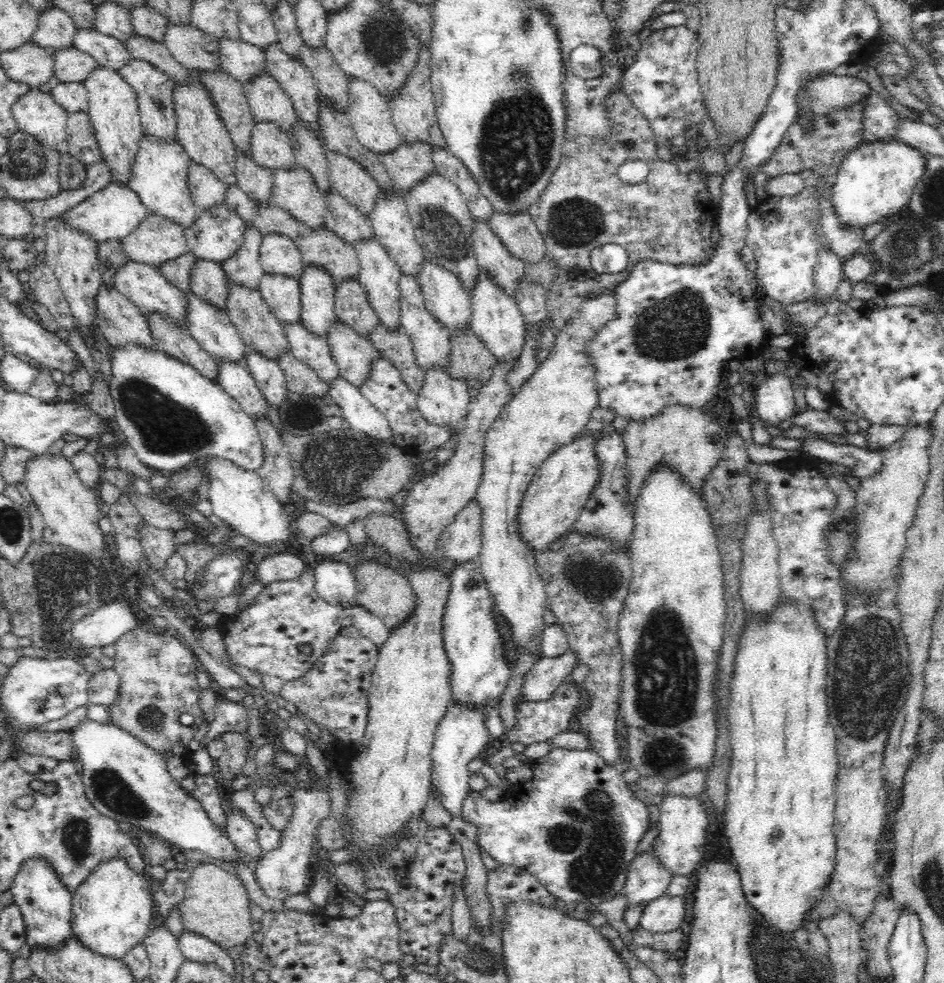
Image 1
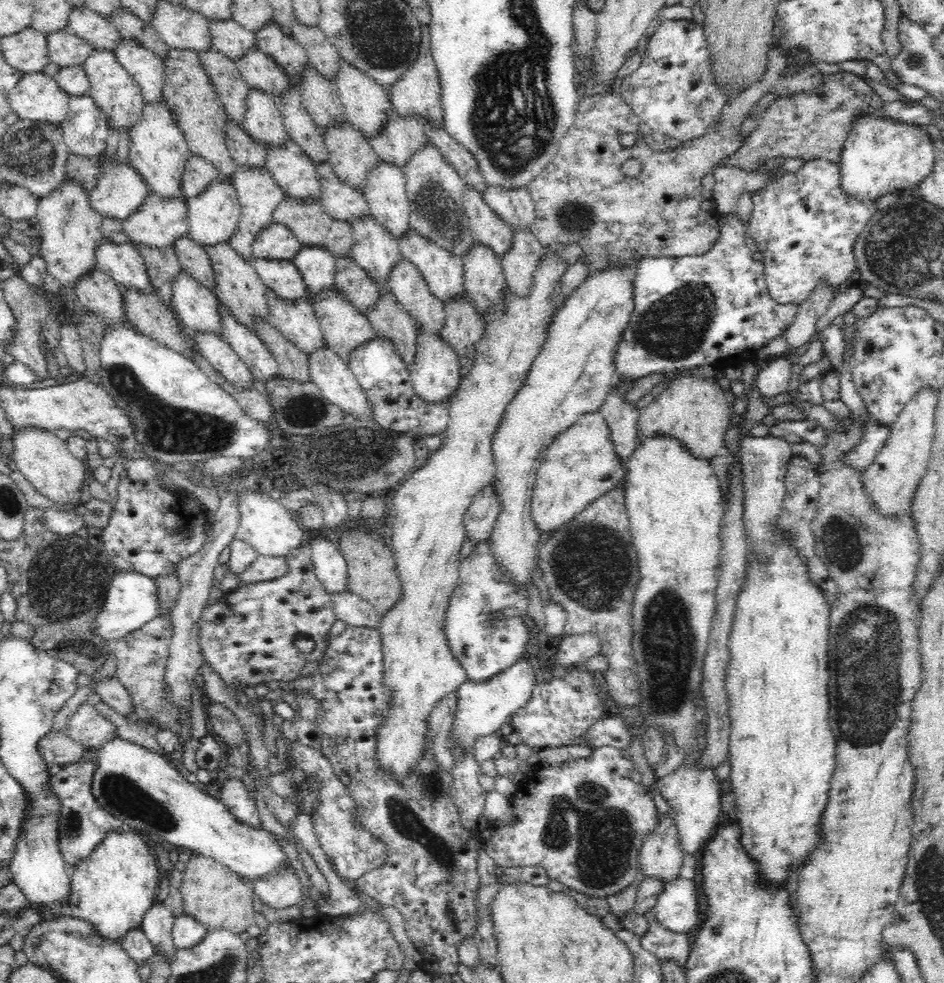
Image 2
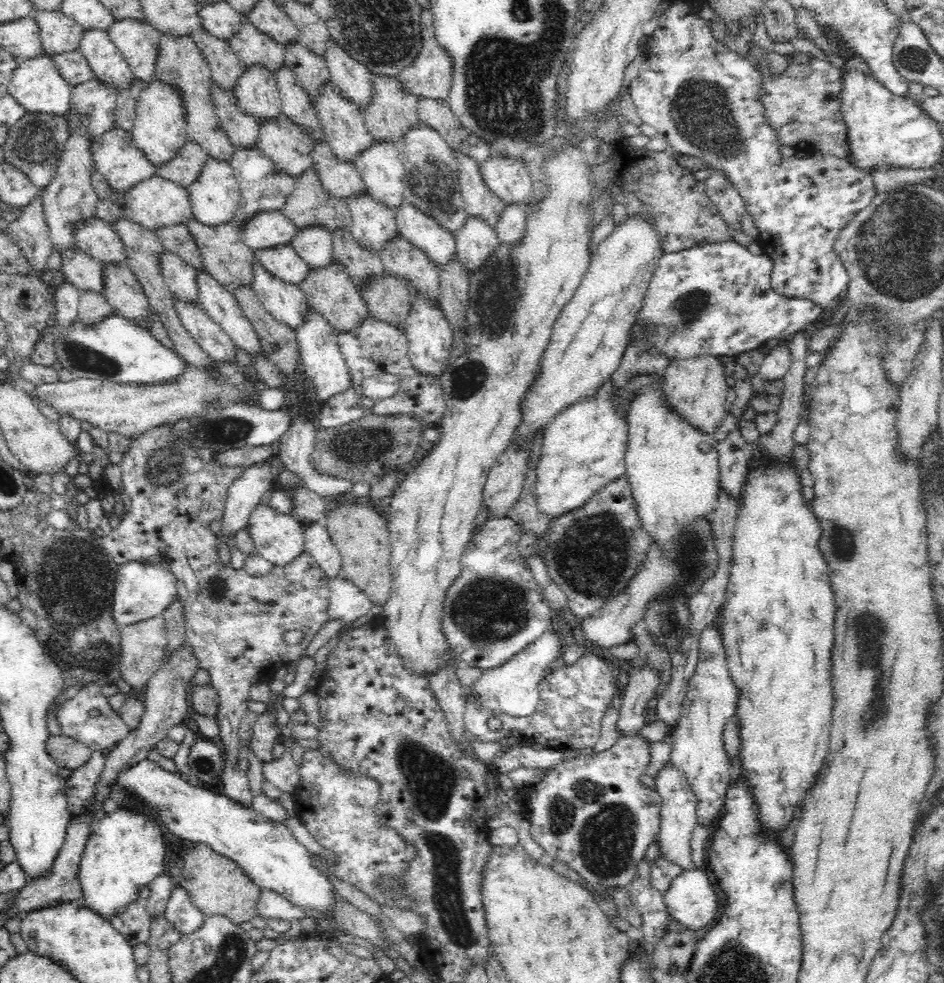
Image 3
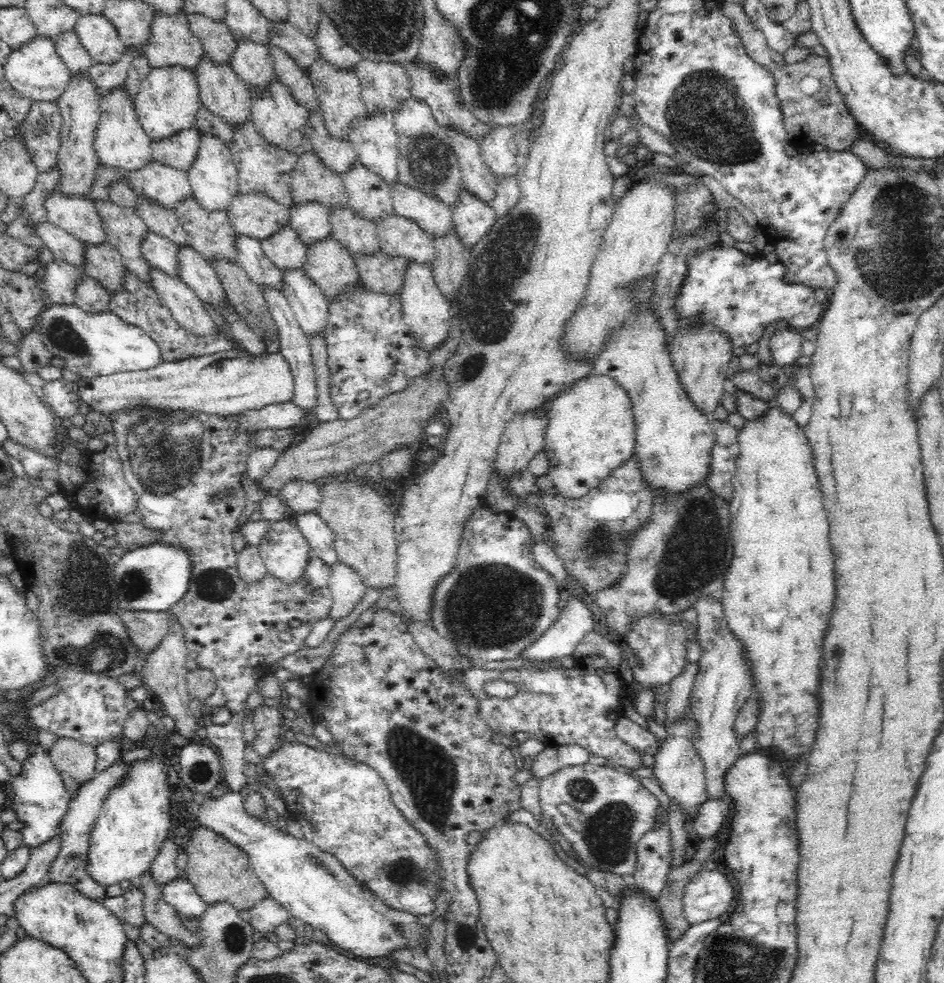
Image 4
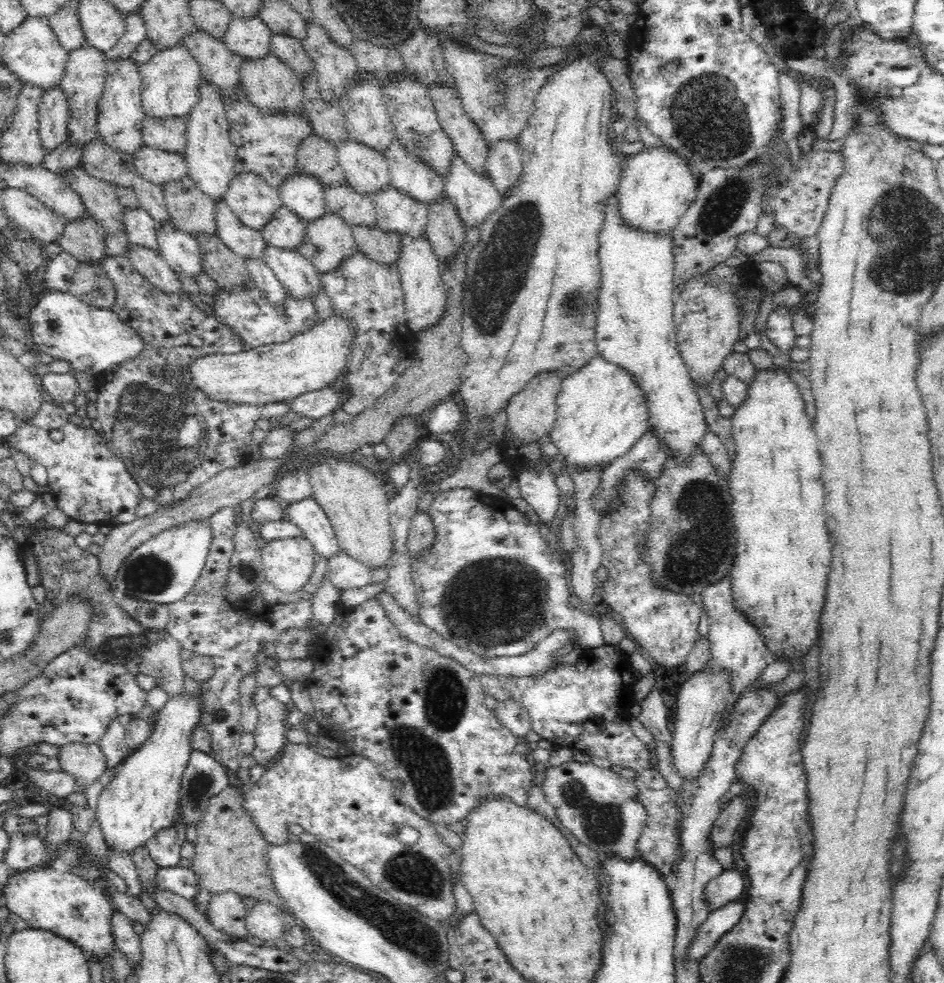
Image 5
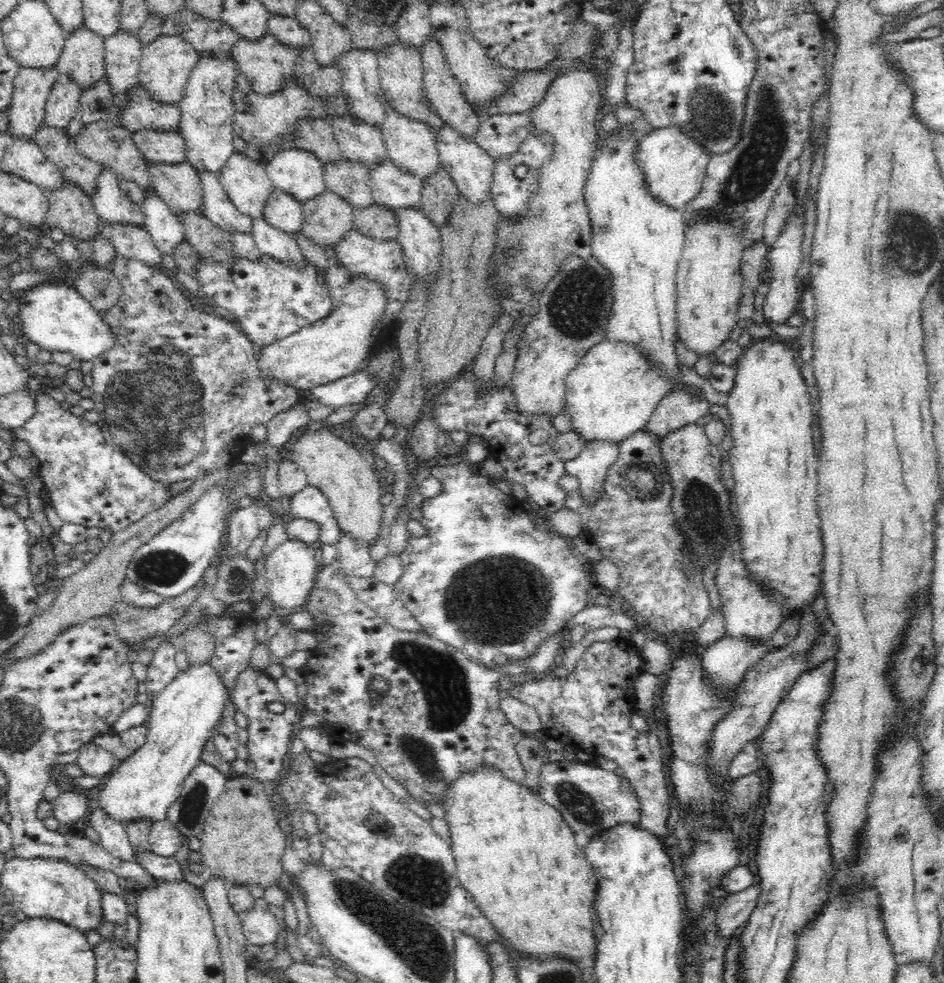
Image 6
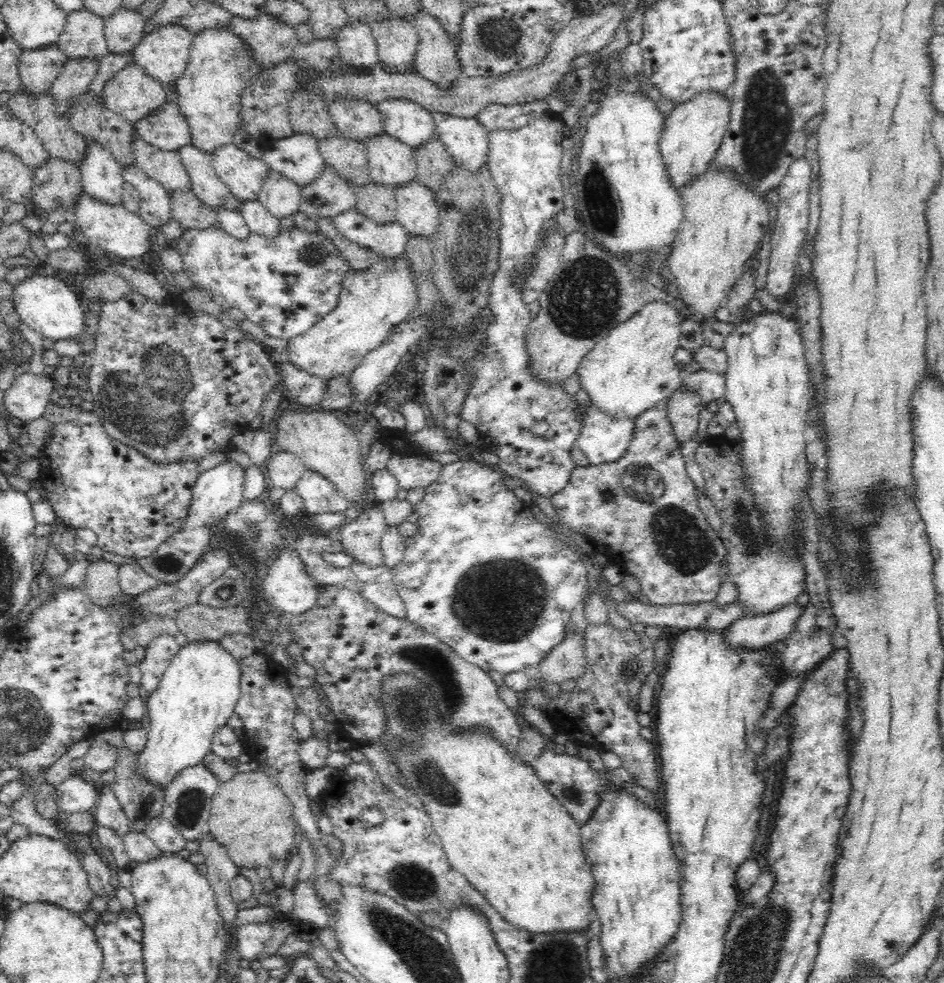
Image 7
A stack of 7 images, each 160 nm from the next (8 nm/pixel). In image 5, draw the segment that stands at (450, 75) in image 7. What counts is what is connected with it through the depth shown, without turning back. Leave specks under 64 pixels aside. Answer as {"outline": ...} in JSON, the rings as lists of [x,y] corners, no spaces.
{"outline":[[[432,85],[429,88],[429,96],[433,101],[439,123],[452,139],[458,155],[475,174],[486,176],[488,174],[486,139],[478,125],[461,106],[457,89],[452,89],[448,85]]]}

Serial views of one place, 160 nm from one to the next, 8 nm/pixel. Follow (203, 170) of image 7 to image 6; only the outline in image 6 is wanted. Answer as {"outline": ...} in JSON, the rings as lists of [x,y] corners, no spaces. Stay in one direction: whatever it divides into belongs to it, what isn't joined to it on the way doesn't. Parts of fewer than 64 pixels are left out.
{"outline":[[[199,172],[202,183],[203,206],[201,213],[224,232],[242,231],[251,234],[252,219],[243,215],[235,206],[227,193],[219,176],[212,172]]]}

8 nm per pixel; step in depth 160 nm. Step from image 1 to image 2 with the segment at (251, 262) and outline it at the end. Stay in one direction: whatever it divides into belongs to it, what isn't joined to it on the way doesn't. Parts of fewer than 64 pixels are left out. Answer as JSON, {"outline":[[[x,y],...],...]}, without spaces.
{"outline":[[[238,165],[238,170],[232,176],[231,184],[239,196],[242,210],[238,226],[236,226],[232,236],[229,238],[230,245],[244,259],[253,262],[256,258],[252,254],[252,243],[257,239],[261,230],[266,228],[267,224],[272,223],[272,214],[278,204],[287,197],[287,193],[276,183],[274,176],[265,167],[245,168],[245,166]]]}

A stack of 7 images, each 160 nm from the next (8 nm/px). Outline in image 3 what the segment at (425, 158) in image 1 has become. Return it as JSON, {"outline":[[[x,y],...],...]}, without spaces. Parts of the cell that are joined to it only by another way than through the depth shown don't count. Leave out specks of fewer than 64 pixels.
{"outline":[[[376,75],[373,88],[372,100],[368,104],[368,108],[364,108],[363,112],[365,126],[373,141],[392,141],[395,144],[398,139],[401,139],[401,136],[405,135],[405,132],[408,132],[421,120],[417,110],[419,100],[411,96],[402,87],[402,81],[394,76]]]}

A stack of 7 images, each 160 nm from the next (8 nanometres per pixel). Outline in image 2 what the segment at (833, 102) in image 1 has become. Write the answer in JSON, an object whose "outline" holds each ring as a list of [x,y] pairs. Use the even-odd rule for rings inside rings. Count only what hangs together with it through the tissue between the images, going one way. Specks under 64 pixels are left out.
{"outline":[[[776,46],[773,47],[768,52],[766,74],[756,86],[746,88],[742,94],[731,99],[704,136],[669,150],[662,150],[662,147],[655,146],[643,138],[642,123],[617,91],[604,96],[588,95],[578,104],[574,122],[564,133],[550,165],[526,186],[535,206],[535,219],[529,229],[544,248],[578,242],[583,249],[580,257],[588,263],[588,275],[606,270],[611,261],[625,265],[636,255],[646,258],[680,258],[708,252],[718,240],[720,213],[710,195],[702,187],[702,178],[711,173],[716,164],[720,164],[742,146],[744,141],[740,133],[742,121],[753,105],[767,93],[772,92],[778,97],[810,94],[810,92],[814,94],[823,83],[824,75],[813,66],[798,66],[798,70],[790,76],[787,74],[788,66],[789,54]],[[624,134],[634,134],[637,137],[635,145],[631,148],[622,147],[620,144],[620,136]],[[628,158],[637,158],[642,163],[642,172],[636,178],[629,178],[621,172],[622,164],[627,162]]]}

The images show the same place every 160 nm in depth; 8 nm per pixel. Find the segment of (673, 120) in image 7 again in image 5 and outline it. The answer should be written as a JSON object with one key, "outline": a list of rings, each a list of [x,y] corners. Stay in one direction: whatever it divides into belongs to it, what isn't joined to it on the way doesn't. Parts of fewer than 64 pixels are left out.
{"outline":[[[645,146],[640,152],[626,155],[616,190],[620,217],[636,229],[648,233],[672,234],[686,209],[694,202],[701,180],[692,173],[691,162],[674,149]]]}

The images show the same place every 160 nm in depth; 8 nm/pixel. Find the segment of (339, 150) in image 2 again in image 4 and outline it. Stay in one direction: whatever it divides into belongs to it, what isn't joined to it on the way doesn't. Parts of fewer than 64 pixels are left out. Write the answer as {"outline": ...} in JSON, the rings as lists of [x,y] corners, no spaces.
{"outline":[[[321,54],[318,62],[310,66],[307,76],[316,89],[321,114],[328,132],[334,139],[347,140],[349,126],[354,124],[354,120],[362,120],[367,116],[365,105],[361,100],[362,88],[355,71],[333,68]]]}

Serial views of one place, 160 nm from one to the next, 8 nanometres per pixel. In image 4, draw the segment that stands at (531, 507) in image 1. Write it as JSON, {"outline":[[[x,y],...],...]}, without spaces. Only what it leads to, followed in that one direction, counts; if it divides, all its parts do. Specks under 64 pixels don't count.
{"outline":[[[587,375],[574,381],[570,388],[562,391],[552,401],[548,412],[549,420],[546,426],[546,438],[543,450],[549,458],[549,468],[544,475],[547,488],[566,498],[579,499],[622,463],[625,463],[634,452],[634,409],[628,393],[618,385],[616,379],[604,375]]]}

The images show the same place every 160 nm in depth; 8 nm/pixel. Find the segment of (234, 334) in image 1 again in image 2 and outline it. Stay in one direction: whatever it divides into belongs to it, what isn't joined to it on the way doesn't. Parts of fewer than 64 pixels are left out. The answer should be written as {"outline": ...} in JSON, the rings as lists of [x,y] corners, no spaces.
{"outline":[[[182,269],[172,285],[172,304],[179,315],[185,332],[223,333],[218,313],[218,298],[208,287],[198,283]]]}

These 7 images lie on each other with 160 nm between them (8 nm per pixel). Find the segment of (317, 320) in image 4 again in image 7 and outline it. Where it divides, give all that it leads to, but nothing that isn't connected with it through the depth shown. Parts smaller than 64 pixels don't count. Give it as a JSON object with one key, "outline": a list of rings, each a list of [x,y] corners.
{"outline":[[[258,200],[239,201],[242,216],[250,232],[264,238],[274,238],[279,233],[280,221]]]}

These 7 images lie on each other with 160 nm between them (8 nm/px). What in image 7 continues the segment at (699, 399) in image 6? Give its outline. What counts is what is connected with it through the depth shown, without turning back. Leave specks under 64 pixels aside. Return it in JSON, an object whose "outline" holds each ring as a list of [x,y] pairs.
{"outline":[[[700,369],[683,375],[684,391],[696,391],[702,397],[702,406],[714,407],[715,400],[725,394],[725,376],[714,371]]]}

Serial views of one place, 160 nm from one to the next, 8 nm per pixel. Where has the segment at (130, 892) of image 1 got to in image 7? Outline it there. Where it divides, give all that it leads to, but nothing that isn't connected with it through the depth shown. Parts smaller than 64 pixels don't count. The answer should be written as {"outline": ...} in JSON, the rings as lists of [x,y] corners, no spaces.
{"outline":[[[188,641],[178,650],[158,688],[150,694],[147,701],[148,740],[136,762],[136,773],[146,779],[146,783],[154,783],[165,792],[165,788],[183,768],[200,764],[206,754],[211,752],[213,734],[226,725],[226,720],[234,714],[236,703],[242,696],[240,676],[240,660],[235,660],[234,656],[225,652],[220,641]]]}

